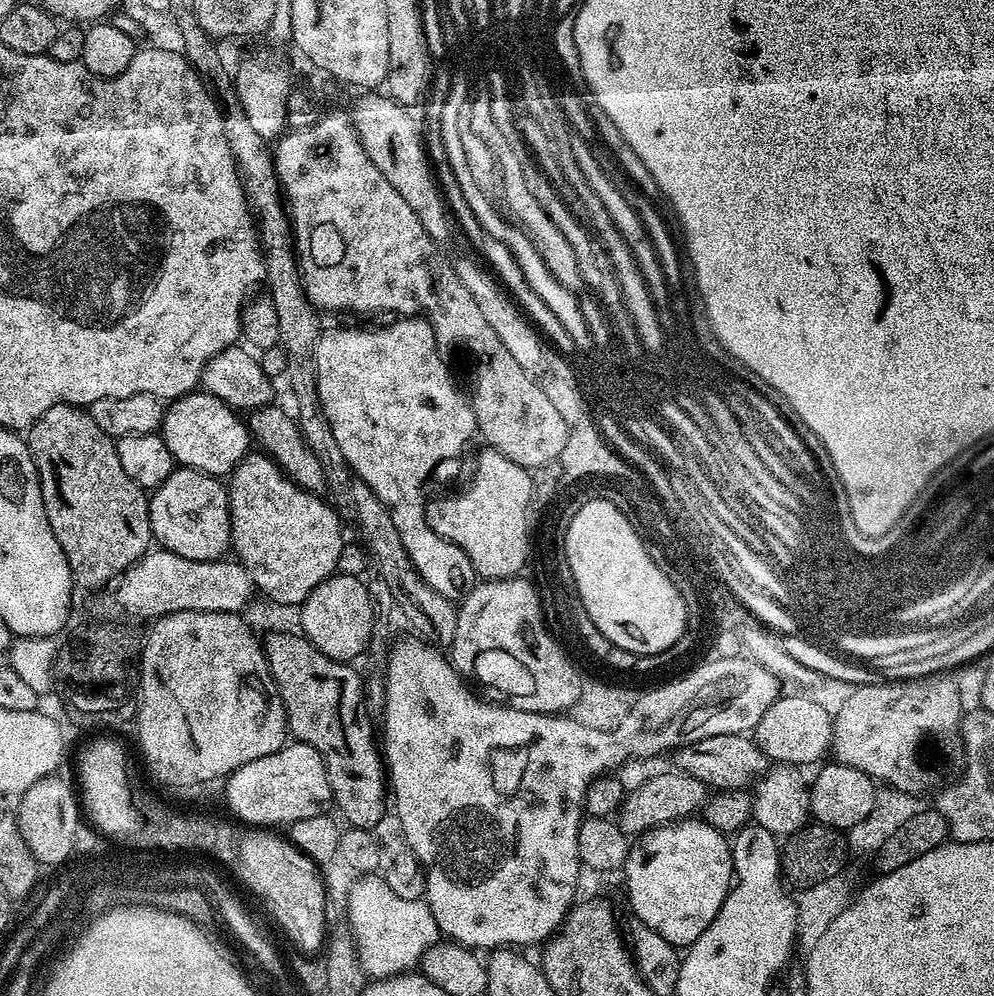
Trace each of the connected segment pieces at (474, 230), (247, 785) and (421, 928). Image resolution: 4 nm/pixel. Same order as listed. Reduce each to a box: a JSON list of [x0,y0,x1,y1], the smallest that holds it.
[[438,162,573,354],[223,743,333,826],[346,874,442,980]]

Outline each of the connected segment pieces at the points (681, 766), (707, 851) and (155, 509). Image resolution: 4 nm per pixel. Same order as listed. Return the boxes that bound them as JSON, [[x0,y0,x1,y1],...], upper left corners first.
[[674,734,770,792],[622,818,734,950],[148,466,232,562]]

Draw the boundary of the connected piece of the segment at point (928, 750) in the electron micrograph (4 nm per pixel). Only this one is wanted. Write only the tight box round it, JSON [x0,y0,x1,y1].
[831,674,964,796]

